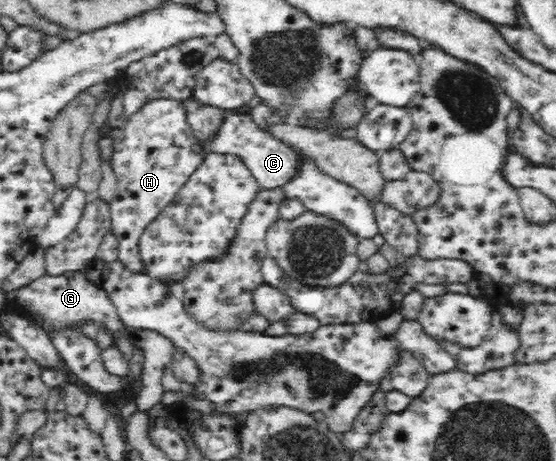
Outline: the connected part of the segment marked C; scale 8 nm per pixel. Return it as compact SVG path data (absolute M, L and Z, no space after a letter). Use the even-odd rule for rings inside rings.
M228 112L221 127L217 129L215 137L201 145L207 151L239 155L247 168L253 172L257 182L261 184L261 189L273 189L289 183L301 171L301 163L303 163L301 154L280 139L273 137L267 130L263 130L249 113Z

